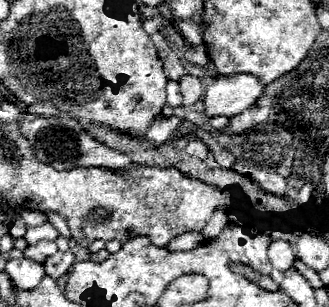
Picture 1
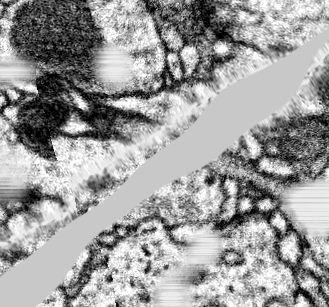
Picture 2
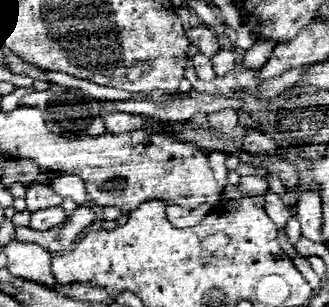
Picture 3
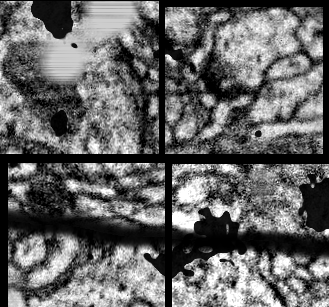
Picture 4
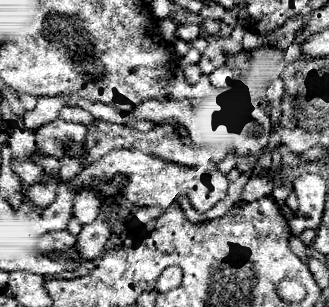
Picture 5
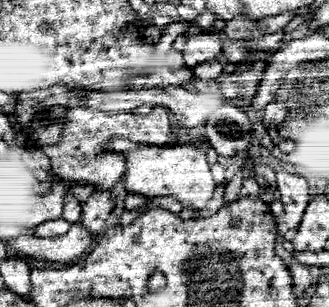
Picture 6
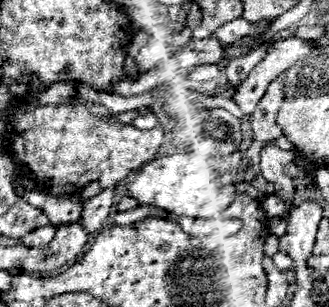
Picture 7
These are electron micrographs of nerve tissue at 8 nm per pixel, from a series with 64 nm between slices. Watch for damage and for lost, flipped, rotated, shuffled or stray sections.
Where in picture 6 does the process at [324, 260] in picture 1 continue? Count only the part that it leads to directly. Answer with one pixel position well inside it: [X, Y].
[295, 190]

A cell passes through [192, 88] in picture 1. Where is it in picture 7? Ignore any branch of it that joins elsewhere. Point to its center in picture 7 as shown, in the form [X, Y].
[205, 73]

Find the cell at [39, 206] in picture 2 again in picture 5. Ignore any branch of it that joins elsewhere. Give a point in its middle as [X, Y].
[86, 210]

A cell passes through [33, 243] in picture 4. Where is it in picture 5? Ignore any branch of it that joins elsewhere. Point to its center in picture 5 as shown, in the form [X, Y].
[59, 241]

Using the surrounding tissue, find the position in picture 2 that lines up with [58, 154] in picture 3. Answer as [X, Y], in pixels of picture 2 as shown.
[38, 174]

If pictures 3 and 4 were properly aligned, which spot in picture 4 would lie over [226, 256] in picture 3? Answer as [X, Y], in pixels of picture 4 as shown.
[208, 287]

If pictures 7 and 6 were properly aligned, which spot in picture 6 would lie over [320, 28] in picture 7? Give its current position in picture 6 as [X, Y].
[328, 27]

